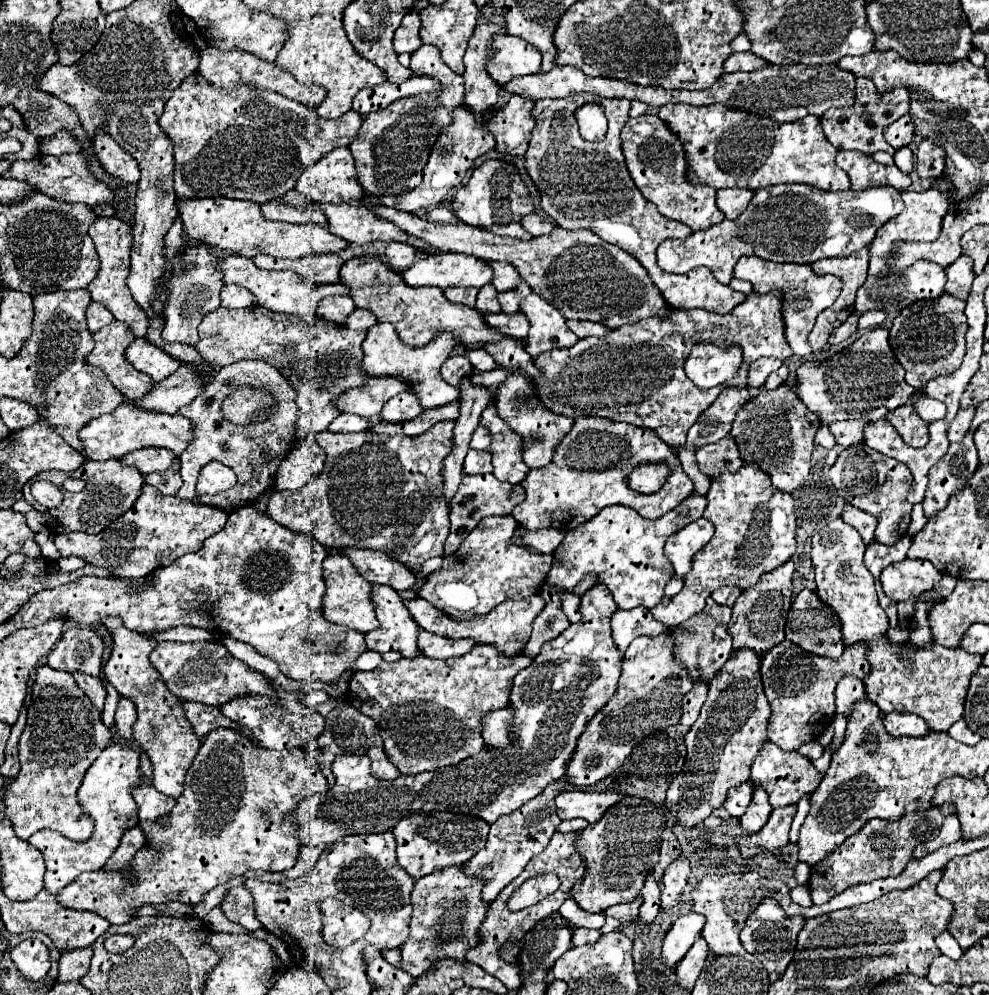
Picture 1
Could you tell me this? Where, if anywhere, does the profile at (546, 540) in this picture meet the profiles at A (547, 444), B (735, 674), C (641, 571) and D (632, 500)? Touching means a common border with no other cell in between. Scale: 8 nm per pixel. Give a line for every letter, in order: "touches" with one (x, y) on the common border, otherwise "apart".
A: apart
B: apart
C: touches (559, 543)
D: touches (541, 529)

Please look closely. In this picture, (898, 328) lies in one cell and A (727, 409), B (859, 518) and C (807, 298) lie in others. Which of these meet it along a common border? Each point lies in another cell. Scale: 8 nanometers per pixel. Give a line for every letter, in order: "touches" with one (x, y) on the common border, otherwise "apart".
A: apart
B: apart
C: apart

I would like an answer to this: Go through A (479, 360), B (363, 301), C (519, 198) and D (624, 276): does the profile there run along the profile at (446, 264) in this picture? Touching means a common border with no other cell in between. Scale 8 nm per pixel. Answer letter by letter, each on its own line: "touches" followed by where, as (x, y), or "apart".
A: apart
B: touches (420, 286)
C: apart
D: touches (465, 253)

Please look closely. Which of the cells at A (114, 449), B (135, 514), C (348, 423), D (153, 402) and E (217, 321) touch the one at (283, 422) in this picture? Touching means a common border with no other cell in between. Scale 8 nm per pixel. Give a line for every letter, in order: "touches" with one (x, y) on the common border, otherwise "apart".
A: touches (193, 431)
B: touches (211, 506)
C: apart
D: touches (196, 396)
E: touches (270, 365)

